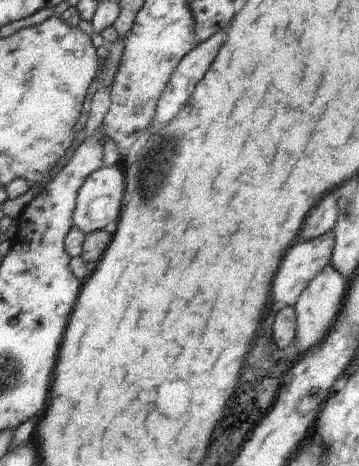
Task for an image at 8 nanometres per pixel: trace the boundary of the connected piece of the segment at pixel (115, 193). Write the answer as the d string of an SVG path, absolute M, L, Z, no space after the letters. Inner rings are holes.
M114 164L93 172L78 192L78 204L74 212L74 226L87 235L105 230L111 222L118 222L126 192L126 173Z

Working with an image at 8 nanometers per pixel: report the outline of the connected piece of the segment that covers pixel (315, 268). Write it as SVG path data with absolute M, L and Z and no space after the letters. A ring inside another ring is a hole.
M332 231L287 248L271 282L271 300L278 306L293 306L303 288L329 265L333 248Z

